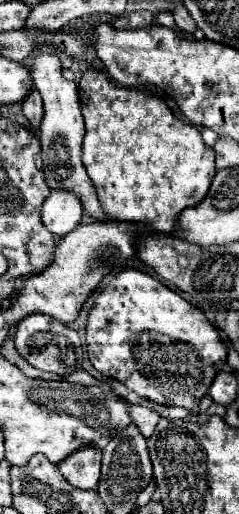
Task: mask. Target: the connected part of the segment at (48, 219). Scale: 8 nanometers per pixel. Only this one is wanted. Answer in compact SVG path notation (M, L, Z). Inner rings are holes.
M54 189L50 193L50 197L44 201L42 221L52 233L62 237L62 235L70 233L80 223L82 211L84 211L82 203L72 191Z

